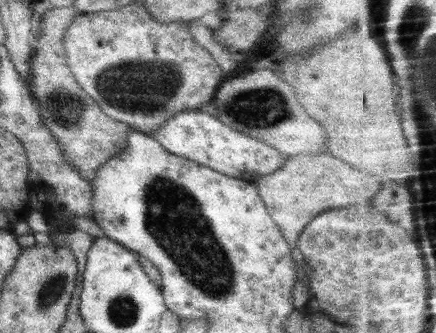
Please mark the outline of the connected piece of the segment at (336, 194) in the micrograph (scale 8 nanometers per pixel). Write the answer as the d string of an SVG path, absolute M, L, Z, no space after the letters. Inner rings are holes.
M324 154L288 155L280 169L260 176L254 183L268 213L290 244L290 249L297 247L298 235L320 212L362 205L362 201L370 203L384 189L384 183L380 183L380 179L370 171L352 171L352 167L348 167L348 163L342 159ZM324 189L328 189L328 193L324 193Z

